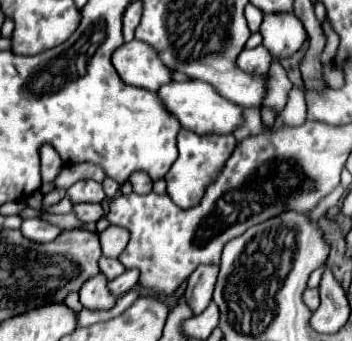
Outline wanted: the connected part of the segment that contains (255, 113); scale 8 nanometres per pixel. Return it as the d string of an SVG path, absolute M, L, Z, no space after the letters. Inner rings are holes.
M245 107L245 111L243 111L243 123L241 123L241 127L237 127L233 131L233 135L235 135L237 143L239 143L241 139L247 139L251 135L259 135L263 131L265 131L265 127L261 123L259 109L257 107Z

